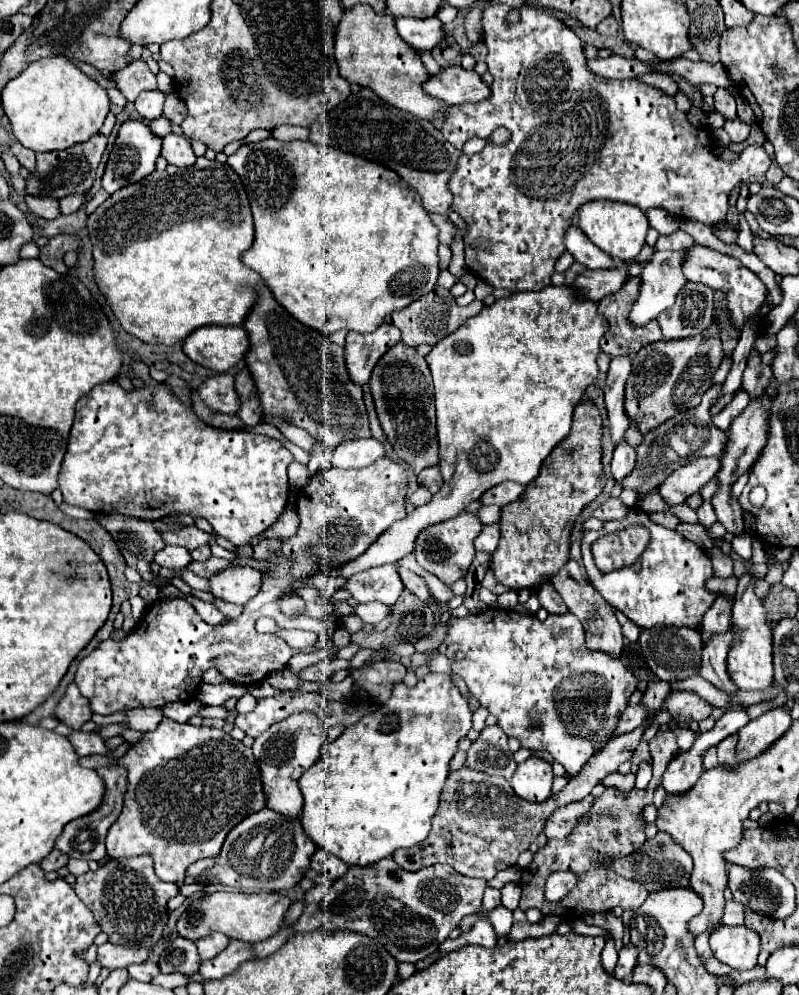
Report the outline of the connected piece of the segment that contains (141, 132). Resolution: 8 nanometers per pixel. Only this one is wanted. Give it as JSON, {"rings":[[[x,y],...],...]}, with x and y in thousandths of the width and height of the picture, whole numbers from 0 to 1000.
{"rings":[[[158,122],[150,128],[143,150],[138,154],[138,160],[135,160],[130,178],[128,178],[128,190],[140,196],[140,194],[150,192],[153,188],[163,186],[165,182],[175,182],[183,176],[188,176],[195,170],[195,160],[200,158],[200,146],[203,146],[203,142],[190,136],[190,132],[185,130],[185,126],[180,122]]]}

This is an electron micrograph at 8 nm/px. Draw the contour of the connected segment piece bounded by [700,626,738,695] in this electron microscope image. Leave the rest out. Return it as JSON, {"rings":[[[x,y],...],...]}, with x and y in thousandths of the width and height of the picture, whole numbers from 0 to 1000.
{"rings":[[[915,629],[909,638],[894,638],[889,644],[884,644],[879,652],[879,680],[889,684],[899,694],[921,698],[924,690],[909,680],[909,660],[916,648],[916,642],[921,632]]]}

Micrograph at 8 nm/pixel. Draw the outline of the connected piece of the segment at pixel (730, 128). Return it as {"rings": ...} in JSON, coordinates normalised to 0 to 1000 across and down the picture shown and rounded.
{"rings":[[[924,118],[916,120],[916,122],[909,122],[909,124],[906,124],[906,130],[909,130],[909,134],[914,136],[914,140],[916,140],[919,144],[931,142],[931,140],[936,138],[936,134],[939,134],[939,126],[931,124],[931,122],[926,122]]]}

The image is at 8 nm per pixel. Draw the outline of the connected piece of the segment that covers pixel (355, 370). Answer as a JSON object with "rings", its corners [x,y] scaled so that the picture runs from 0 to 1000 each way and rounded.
{"rings":[[[476,327],[466,335],[436,335],[433,339],[433,369],[443,385],[458,385],[478,355],[501,343],[501,333],[493,327]]]}

